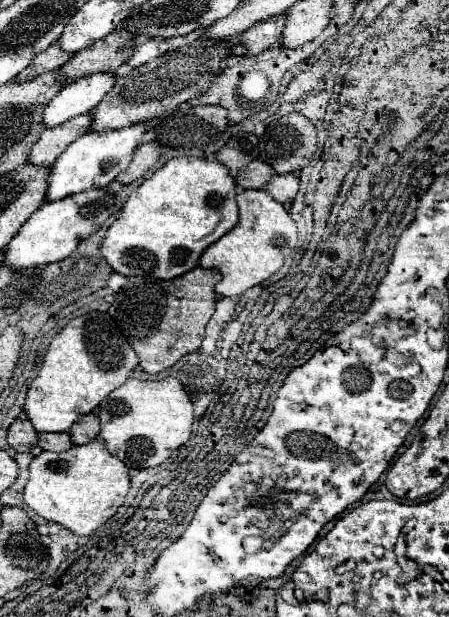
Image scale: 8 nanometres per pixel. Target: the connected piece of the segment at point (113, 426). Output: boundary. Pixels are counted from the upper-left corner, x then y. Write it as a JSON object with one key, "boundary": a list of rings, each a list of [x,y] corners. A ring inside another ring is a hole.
{"boundary":[[[164,377],[162,381],[128,379],[98,405],[98,419],[102,423],[100,437],[104,439],[108,451],[130,469],[146,469],[164,463],[172,451],[188,441],[192,431],[192,401],[176,377]]]}

